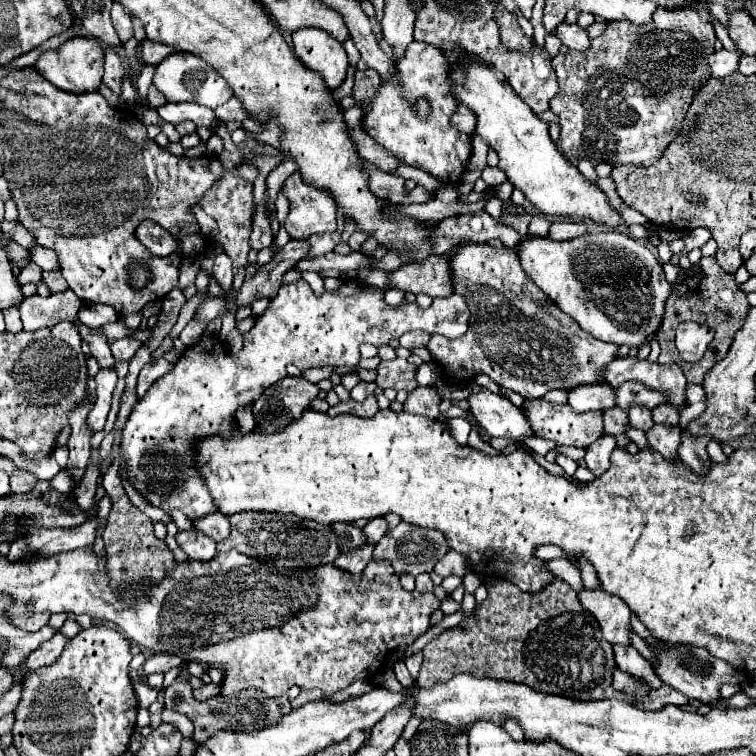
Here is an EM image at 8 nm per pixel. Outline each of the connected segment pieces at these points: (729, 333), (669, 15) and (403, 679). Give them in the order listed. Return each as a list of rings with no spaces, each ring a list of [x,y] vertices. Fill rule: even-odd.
[[[701,258],[699,262],[699,268],[701,268],[701,282],[693,288],[693,280],[683,280],[681,284],[675,284],[673,286],[673,292],[671,296],[667,298],[667,308],[665,308],[665,318],[663,318],[663,324],[661,324],[661,330],[657,334],[657,340],[659,340],[659,346],[661,346],[661,354],[659,354],[659,364],[679,364],[685,372],[685,378],[687,382],[691,384],[703,384],[703,378],[705,374],[719,362],[727,356],[729,348],[731,348],[731,342],[735,338],[735,332],[745,324],[745,318],[749,314],[749,304],[747,304],[747,294],[739,288],[739,284],[735,282],[735,276],[725,272],[717,262],[715,258]],[[687,320],[693,320],[697,324],[703,324],[703,326],[709,326],[713,332],[715,332],[715,338],[713,342],[709,344],[707,352],[705,352],[705,358],[701,358],[699,362],[685,362],[681,358],[677,358],[677,348],[675,348],[675,330],[681,322],[687,322]]]
[[[657,8],[649,24],[635,26],[629,20],[609,22],[605,32],[591,40],[591,46],[585,52],[569,50],[567,54],[557,54],[553,58],[553,68],[557,72],[559,92],[549,100],[549,106],[551,112],[559,116],[559,144],[563,156],[573,164],[577,164],[581,156],[589,158],[593,164],[607,162],[611,166],[649,166],[657,162],[669,142],[679,134],[691,98],[711,78],[707,58],[713,54],[713,44],[713,26],[701,20],[695,10]]]
[[[397,662],[397,664],[395,664],[395,676],[397,676],[397,680],[399,680],[405,688],[413,686],[413,678],[411,678],[405,662]]]

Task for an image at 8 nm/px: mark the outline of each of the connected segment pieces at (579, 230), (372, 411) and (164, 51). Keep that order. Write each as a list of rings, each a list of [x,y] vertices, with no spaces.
[[[555,222],[551,224],[551,230],[549,230],[549,238],[557,242],[573,240],[583,234],[585,234],[585,226],[581,222]]]
[[[371,394],[365,402],[355,402],[355,400],[347,400],[347,402],[339,402],[337,406],[329,408],[329,416],[337,416],[337,414],[353,414],[359,418],[371,418],[379,412],[377,406],[377,398]]]
[[[145,40],[141,44],[141,58],[147,64],[159,64],[163,58],[171,56],[173,52],[179,52],[179,50],[175,46],[167,46],[167,44],[161,44],[155,40]]]

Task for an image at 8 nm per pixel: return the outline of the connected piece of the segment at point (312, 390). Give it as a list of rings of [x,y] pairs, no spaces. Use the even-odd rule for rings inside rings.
[[[287,376],[287,378],[279,380],[273,388],[267,388],[257,402],[253,402],[253,414],[255,414],[255,420],[257,420],[257,430],[265,432],[265,434],[277,432],[279,428],[283,428],[291,420],[299,418],[309,408],[311,400],[317,398],[317,394],[319,394],[319,386],[305,380],[305,378]]]

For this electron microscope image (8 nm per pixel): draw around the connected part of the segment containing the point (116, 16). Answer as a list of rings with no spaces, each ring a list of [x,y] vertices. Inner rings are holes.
[[[115,2],[113,4],[113,10],[111,10],[111,20],[113,20],[113,26],[115,26],[115,32],[121,40],[121,44],[125,44],[129,38],[133,38],[133,24],[131,24],[131,18],[127,14],[127,10]]]

